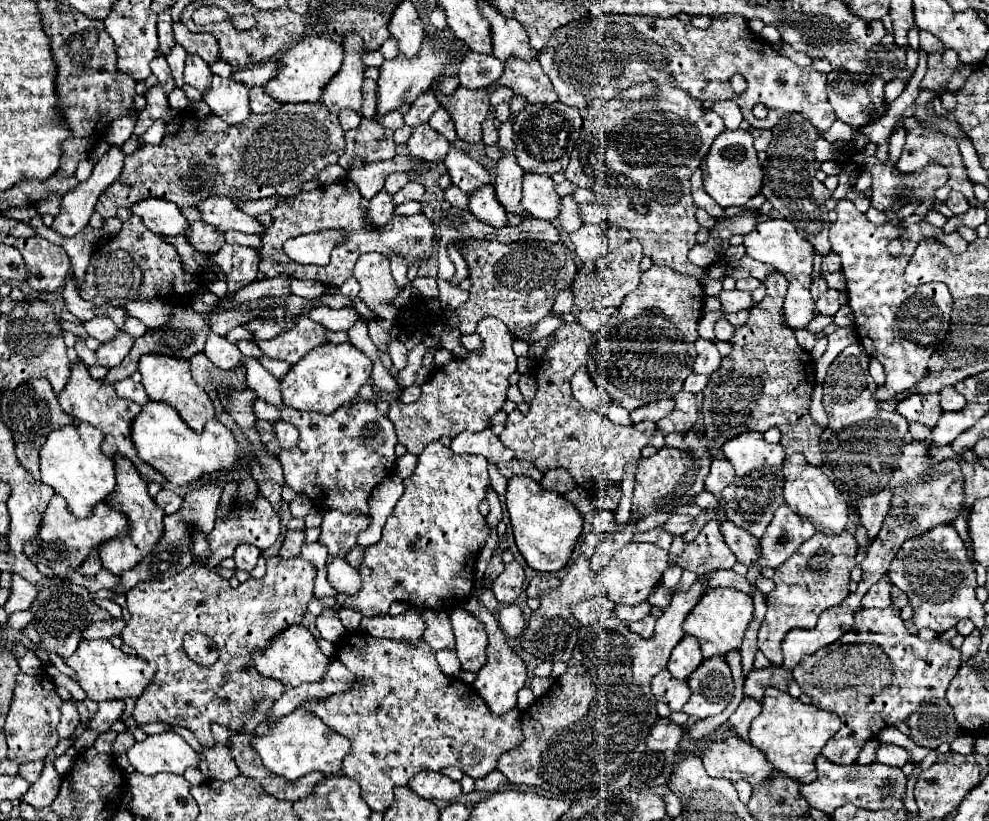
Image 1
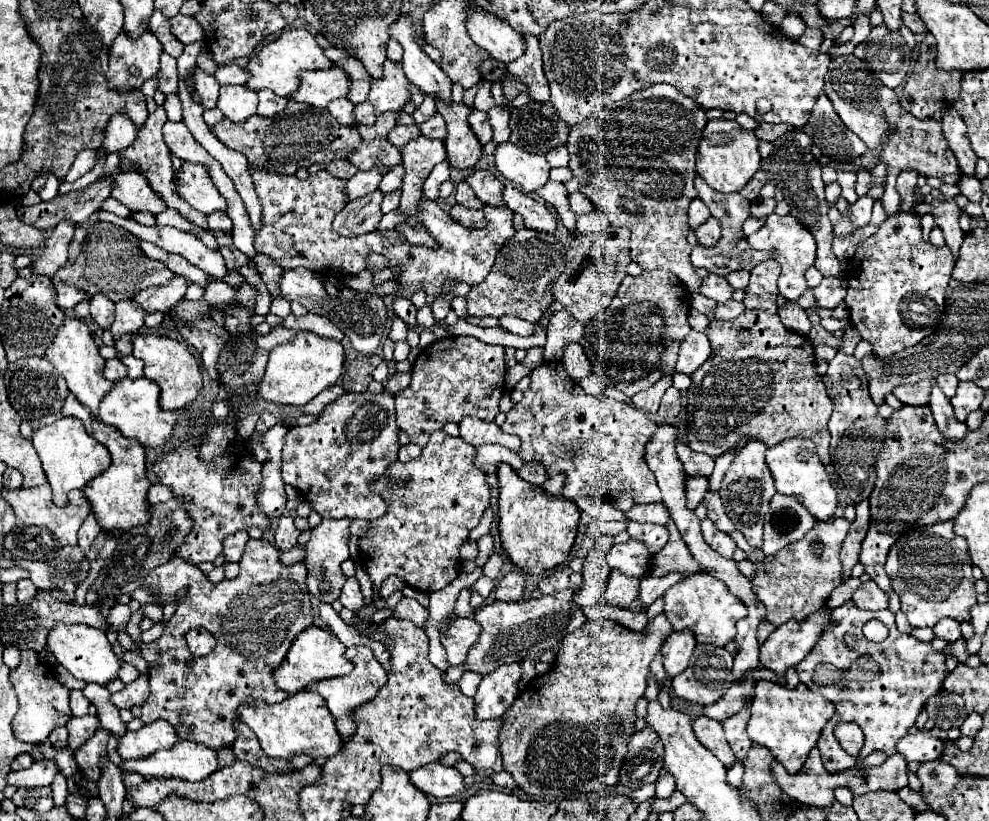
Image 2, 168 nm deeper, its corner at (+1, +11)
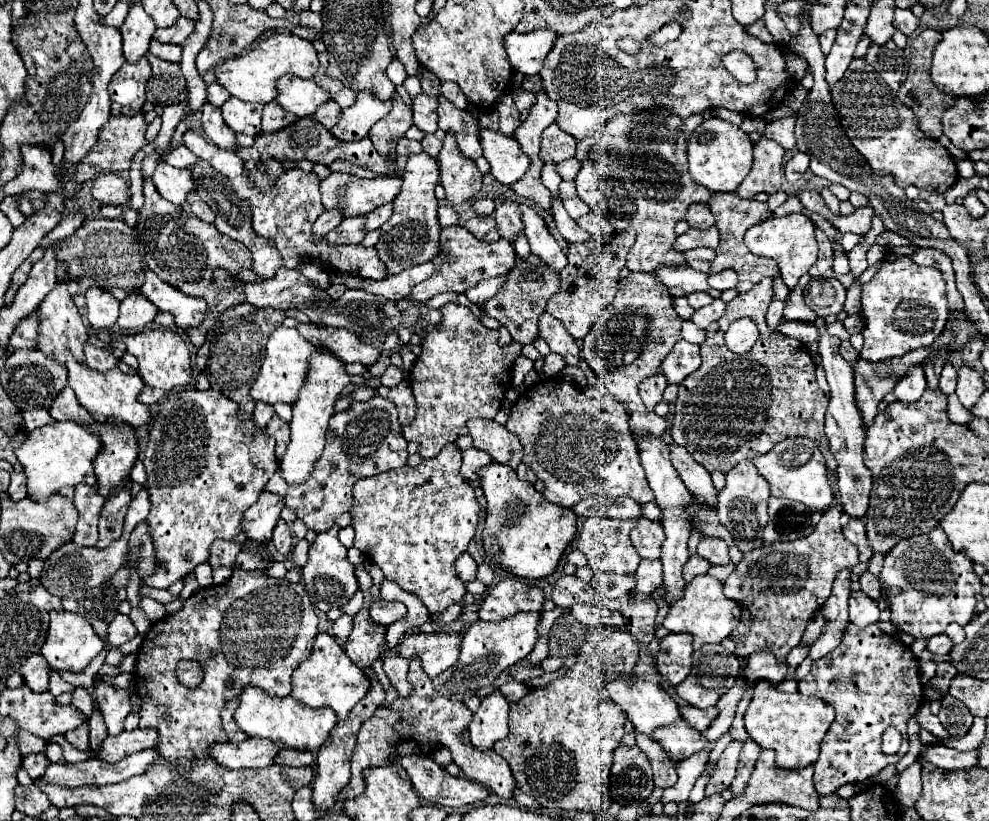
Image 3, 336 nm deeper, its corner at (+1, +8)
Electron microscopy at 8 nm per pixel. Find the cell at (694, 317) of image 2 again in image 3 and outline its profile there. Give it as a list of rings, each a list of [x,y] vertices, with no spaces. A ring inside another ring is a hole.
[[[685,321],[685,323],[683,323],[683,339],[689,341],[689,343],[701,345],[701,343],[705,341],[705,329],[697,327],[697,325],[691,323],[691,321]]]

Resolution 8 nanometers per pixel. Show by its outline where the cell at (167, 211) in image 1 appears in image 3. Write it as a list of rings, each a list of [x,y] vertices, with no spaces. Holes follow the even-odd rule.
[[[117,173],[99,175],[91,185],[91,195],[105,205],[125,205],[129,199],[127,185]]]

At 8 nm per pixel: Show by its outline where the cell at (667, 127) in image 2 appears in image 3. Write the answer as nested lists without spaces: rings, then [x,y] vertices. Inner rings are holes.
[[[653,109],[633,115],[613,117],[607,127],[577,143],[577,159],[581,161],[581,171],[575,177],[577,195],[591,207],[593,213],[605,217],[615,229],[633,227],[637,231],[637,241],[627,255],[629,271],[653,271],[659,265],[685,265],[685,257],[673,251],[675,223],[685,219],[687,207],[691,203],[707,205],[713,191],[691,179],[687,169],[687,139],[683,137],[683,119],[671,117],[667,109]]]

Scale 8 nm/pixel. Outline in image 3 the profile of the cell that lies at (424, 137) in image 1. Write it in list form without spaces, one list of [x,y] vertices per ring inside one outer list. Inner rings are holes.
[[[425,153],[411,155],[405,165],[401,191],[393,199],[393,215],[381,227],[381,237],[375,243],[379,259],[387,267],[387,275],[397,275],[405,269],[427,263],[439,253],[439,233],[441,233],[441,225],[437,219],[439,201],[435,199],[433,193],[437,183],[439,183],[437,161],[433,157],[427,157]]]

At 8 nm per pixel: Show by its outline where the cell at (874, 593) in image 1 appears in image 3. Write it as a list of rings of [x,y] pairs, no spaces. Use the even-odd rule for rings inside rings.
[[[863,591],[849,595],[849,621],[857,627],[867,627],[879,621],[879,603],[867,597]]]

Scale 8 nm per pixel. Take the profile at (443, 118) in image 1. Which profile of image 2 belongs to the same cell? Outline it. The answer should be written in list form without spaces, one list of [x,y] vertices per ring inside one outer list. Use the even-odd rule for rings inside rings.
[[[435,114],[427,122],[423,122],[419,128],[421,128],[421,134],[427,136],[427,138],[441,138],[441,140],[445,140],[445,136],[447,136],[447,126],[443,122],[443,116],[439,116],[439,114]]]

